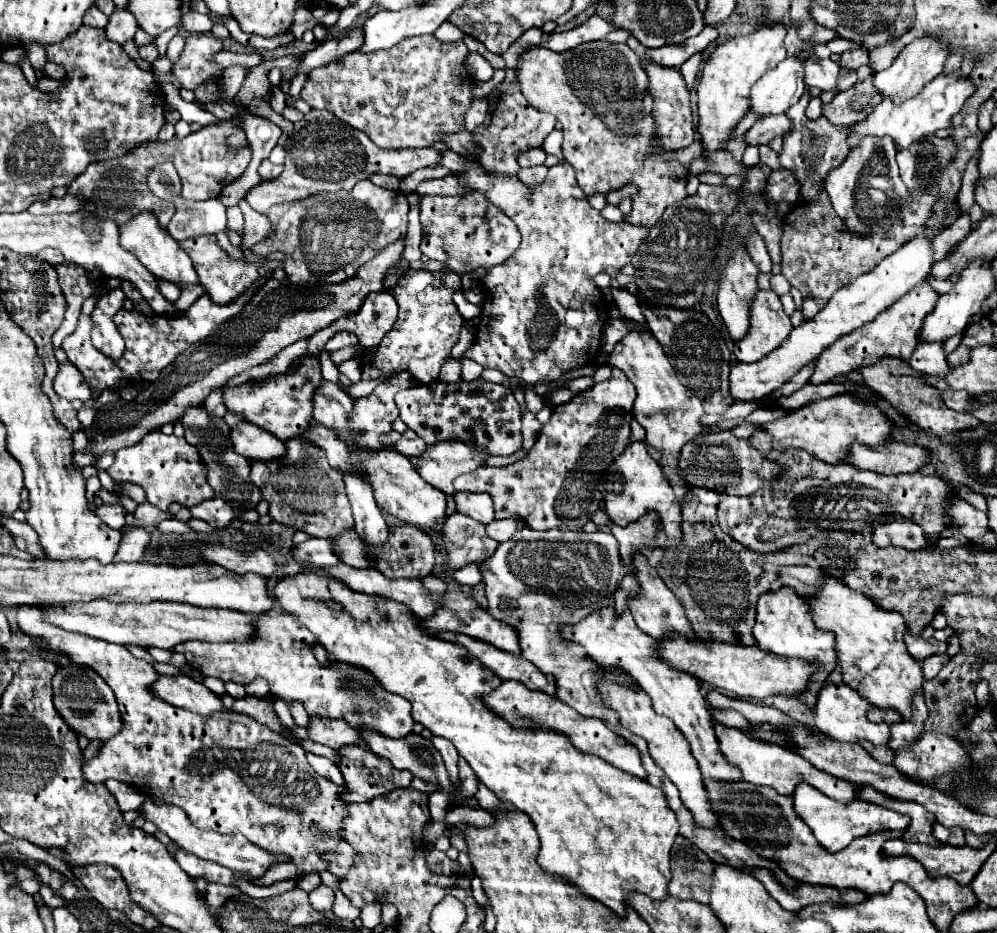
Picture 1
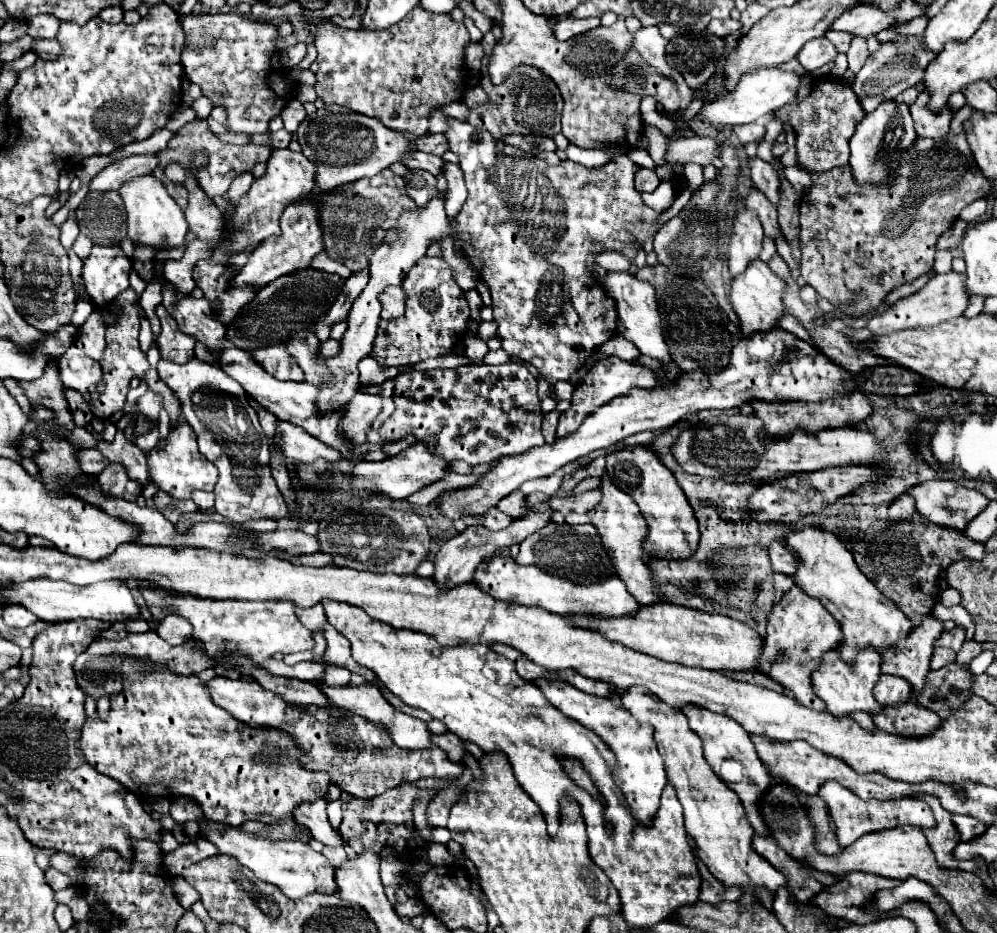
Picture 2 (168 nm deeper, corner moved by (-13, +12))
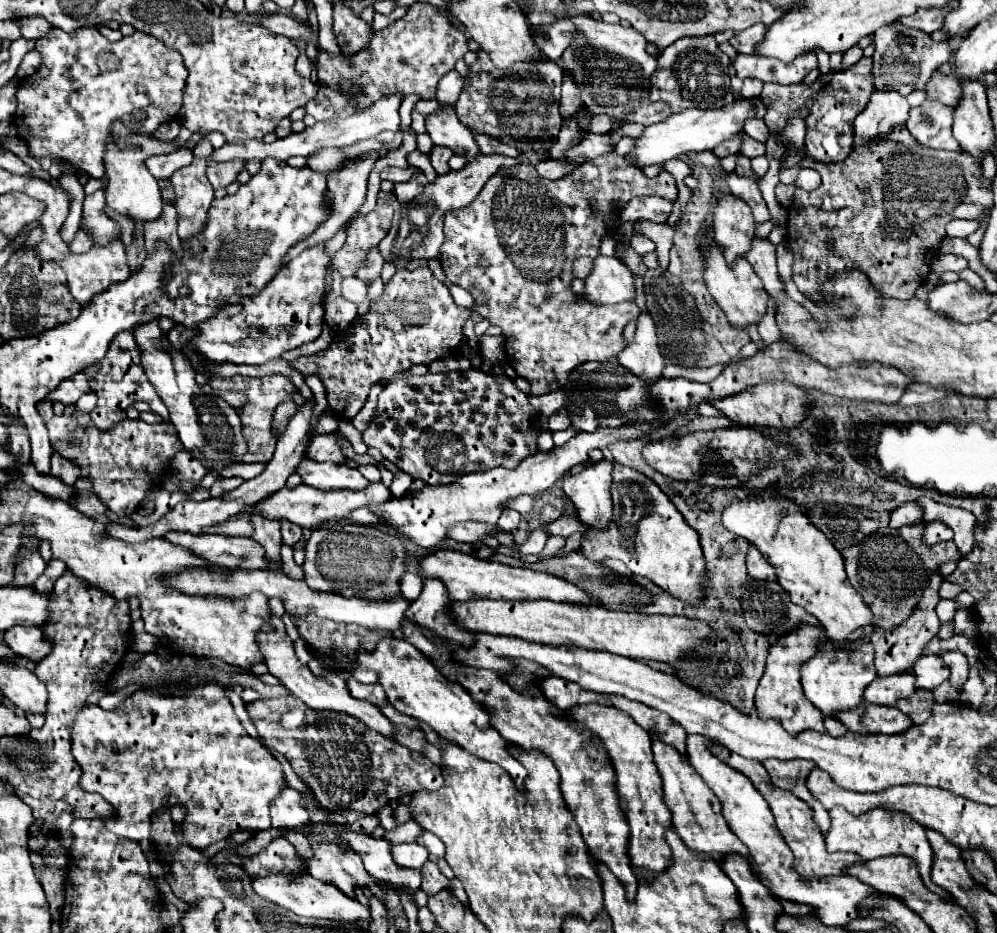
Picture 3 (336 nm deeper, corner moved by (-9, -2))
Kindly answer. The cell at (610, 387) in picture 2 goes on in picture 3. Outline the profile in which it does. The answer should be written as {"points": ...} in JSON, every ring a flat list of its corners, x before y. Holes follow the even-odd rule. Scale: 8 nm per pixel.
{"points":[[640,314,634,342,618,354,618,362,648,386,662,380,664,358,658,348,656,326,648,314]]}

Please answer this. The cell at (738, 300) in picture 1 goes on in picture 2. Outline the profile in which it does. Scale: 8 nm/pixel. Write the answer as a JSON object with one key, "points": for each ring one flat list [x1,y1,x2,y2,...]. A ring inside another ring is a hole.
{"points":[[740,208,736,212,734,224,730,234,730,248,728,248,728,268,730,274,736,276,746,266,760,256,762,252,762,224,758,220,758,214,750,208]]}

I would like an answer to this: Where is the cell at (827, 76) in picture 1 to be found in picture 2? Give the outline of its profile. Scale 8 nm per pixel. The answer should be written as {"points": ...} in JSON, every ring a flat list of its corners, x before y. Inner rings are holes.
{"points":[[816,38,816,40,810,40,806,42,800,52,796,54,798,62,802,64,804,70,812,72,816,68,822,68,824,64,832,62,836,58,836,48,832,46,832,42,828,38]]}

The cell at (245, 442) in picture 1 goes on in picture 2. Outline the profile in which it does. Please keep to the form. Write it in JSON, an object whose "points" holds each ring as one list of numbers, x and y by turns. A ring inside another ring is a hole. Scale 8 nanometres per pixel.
{"points":[[278,422,274,440,278,440,282,444,282,452,292,462,312,464,318,458,324,458,328,462,334,462,334,460,340,460,342,458,342,454,340,454,338,448,332,448,328,444,322,444,320,440,316,440,308,432,302,432,302,428,298,428,294,424]]}

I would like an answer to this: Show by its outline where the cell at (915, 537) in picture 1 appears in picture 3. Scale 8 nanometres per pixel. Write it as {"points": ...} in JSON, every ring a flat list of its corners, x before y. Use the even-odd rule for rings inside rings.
{"points":[[906,502,898,506,898,510,892,510,890,514,890,528,900,528,904,524,914,524,922,520,922,510,914,502]]}

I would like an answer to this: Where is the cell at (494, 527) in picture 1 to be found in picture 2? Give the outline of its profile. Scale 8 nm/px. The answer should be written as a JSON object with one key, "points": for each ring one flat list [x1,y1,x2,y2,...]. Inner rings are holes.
{"points":[[490,508,486,514,484,514,484,526,488,530,504,530,506,526,510,526,514,522,512,516,506,516,504,512,500,512,498,508]]}

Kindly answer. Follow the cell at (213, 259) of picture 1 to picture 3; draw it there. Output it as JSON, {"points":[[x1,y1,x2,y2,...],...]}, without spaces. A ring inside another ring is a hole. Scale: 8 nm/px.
{"points":[[202,138,198,142,198,146,194,148,194,162,186,168,180,168,172,174,170,184,174,186,176,192,176,208,178,208,178,236,180,240,188,240,192,238,196,232,202,232,206,228,206,220,208,220,208,208,210,202,214,200,214,188,206,178,206,166,208,166,208,158,214,152,212,144]]}

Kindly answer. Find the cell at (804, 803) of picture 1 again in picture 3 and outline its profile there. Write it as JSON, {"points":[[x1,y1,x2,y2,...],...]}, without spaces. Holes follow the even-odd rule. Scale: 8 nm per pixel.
{"points":[[834,806,834,810,830,810,828,814,832,820,832,826,826,834,826,850,854,852,862,860,872,860,872,858,880,858,880,856,888,856,888,854,912,856,918,864,918,872,920,872,924,884,932,892,940,892,940,888,930,878,932,864,934,864,934,854,932,854,930,842,926,838,924,828,918,826,918,822,914,822,910,818,910,814,898,814,896,810,870,810,860,816,850,816,846,810,842,810,842,806]]}

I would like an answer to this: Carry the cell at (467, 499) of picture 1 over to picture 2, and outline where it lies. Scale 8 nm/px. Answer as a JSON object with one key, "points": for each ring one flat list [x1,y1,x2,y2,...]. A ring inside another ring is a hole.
{"points":[[515,490,508,498,502,499,502,502,497,504,496,507,512,518,522,518,527,513,537,511,537,507,526,509,526,498,528,498,528,494,522,492,522,490]]}

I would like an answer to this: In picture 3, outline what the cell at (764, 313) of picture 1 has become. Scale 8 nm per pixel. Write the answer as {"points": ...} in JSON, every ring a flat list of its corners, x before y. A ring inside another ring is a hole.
{"points":[[712,244,710,250,706,252,704,266,706,266,704,280,706,280,708,292,712,294,716,304,724,310,724,314,728,316,728,322,738,330,746,330,752,324,760,324,760,320,766,316,768,296,758,274,754,274,754,268,746,262,746,258,738,258,738,262,732,268,728,268,720,246]]}

